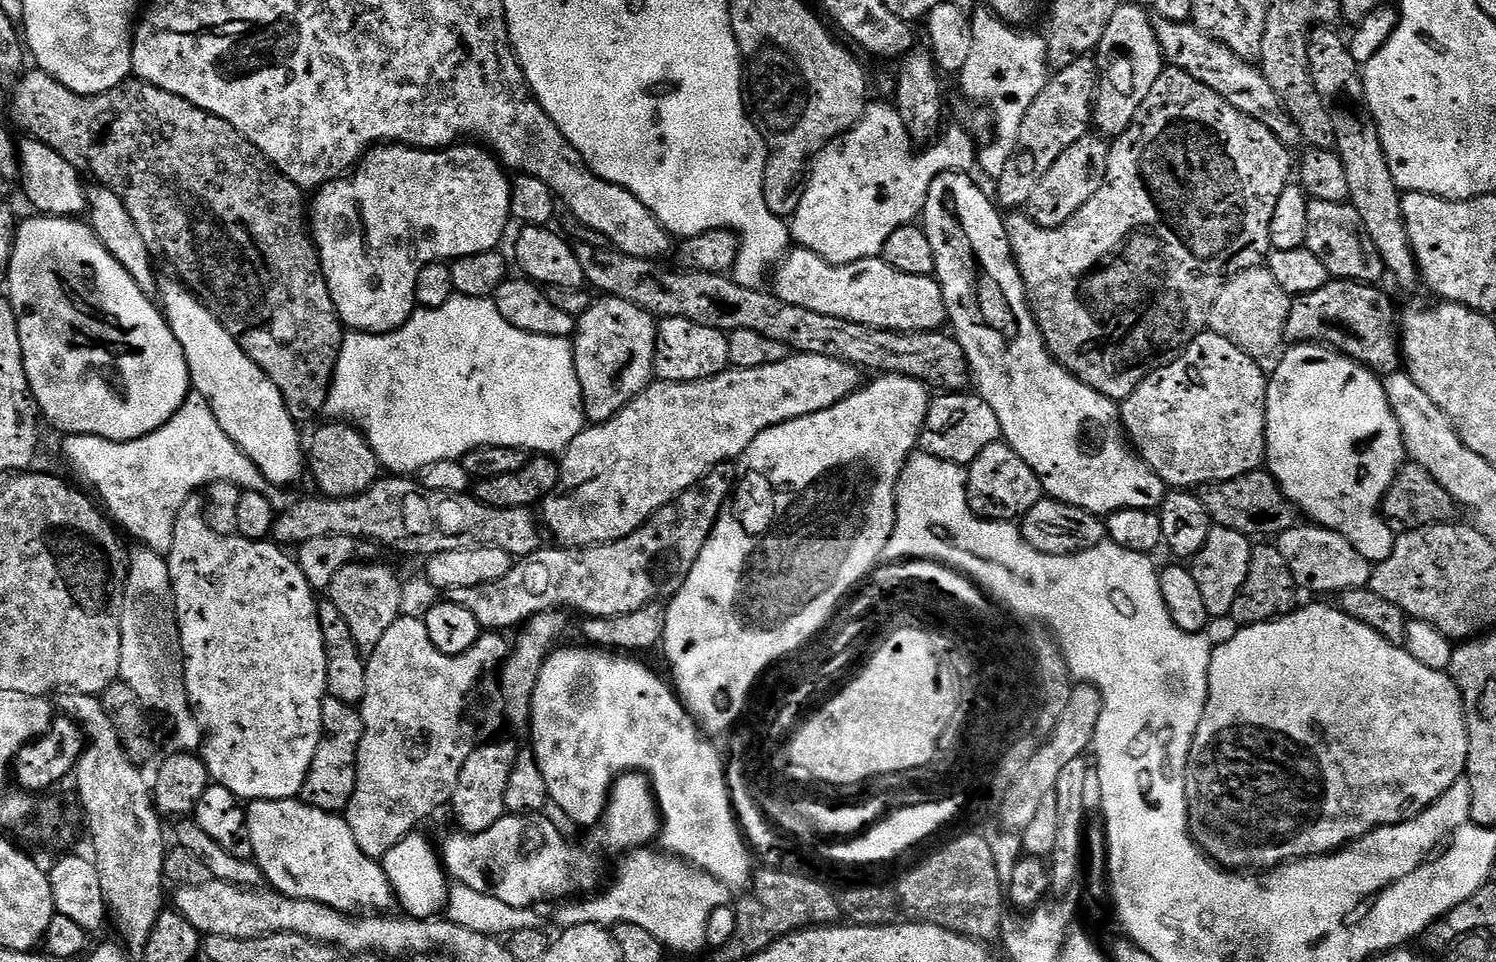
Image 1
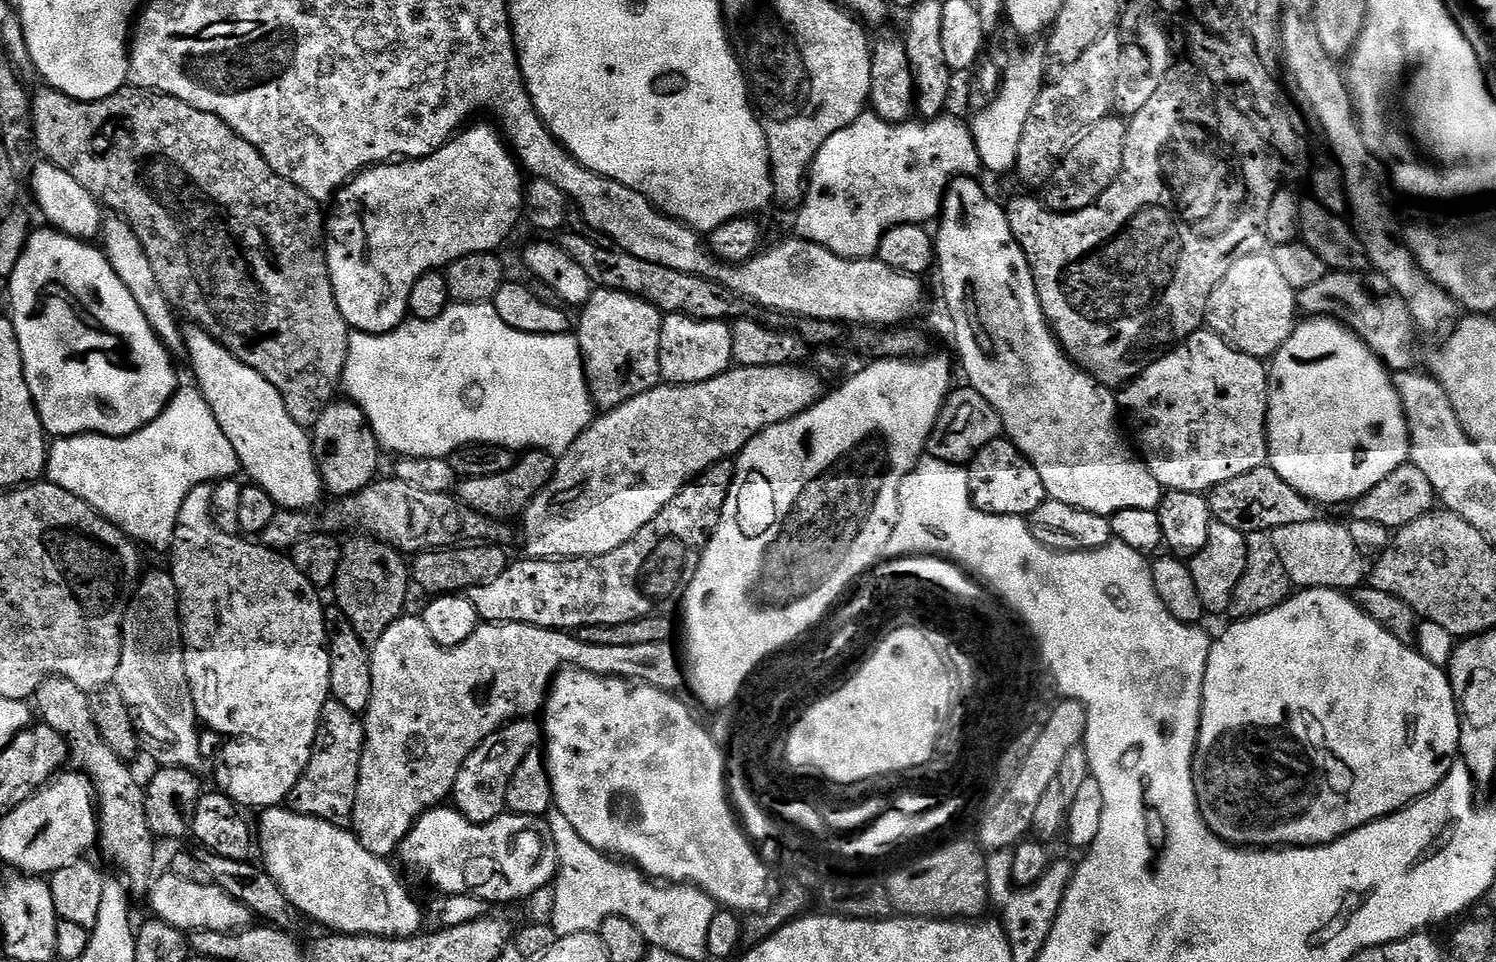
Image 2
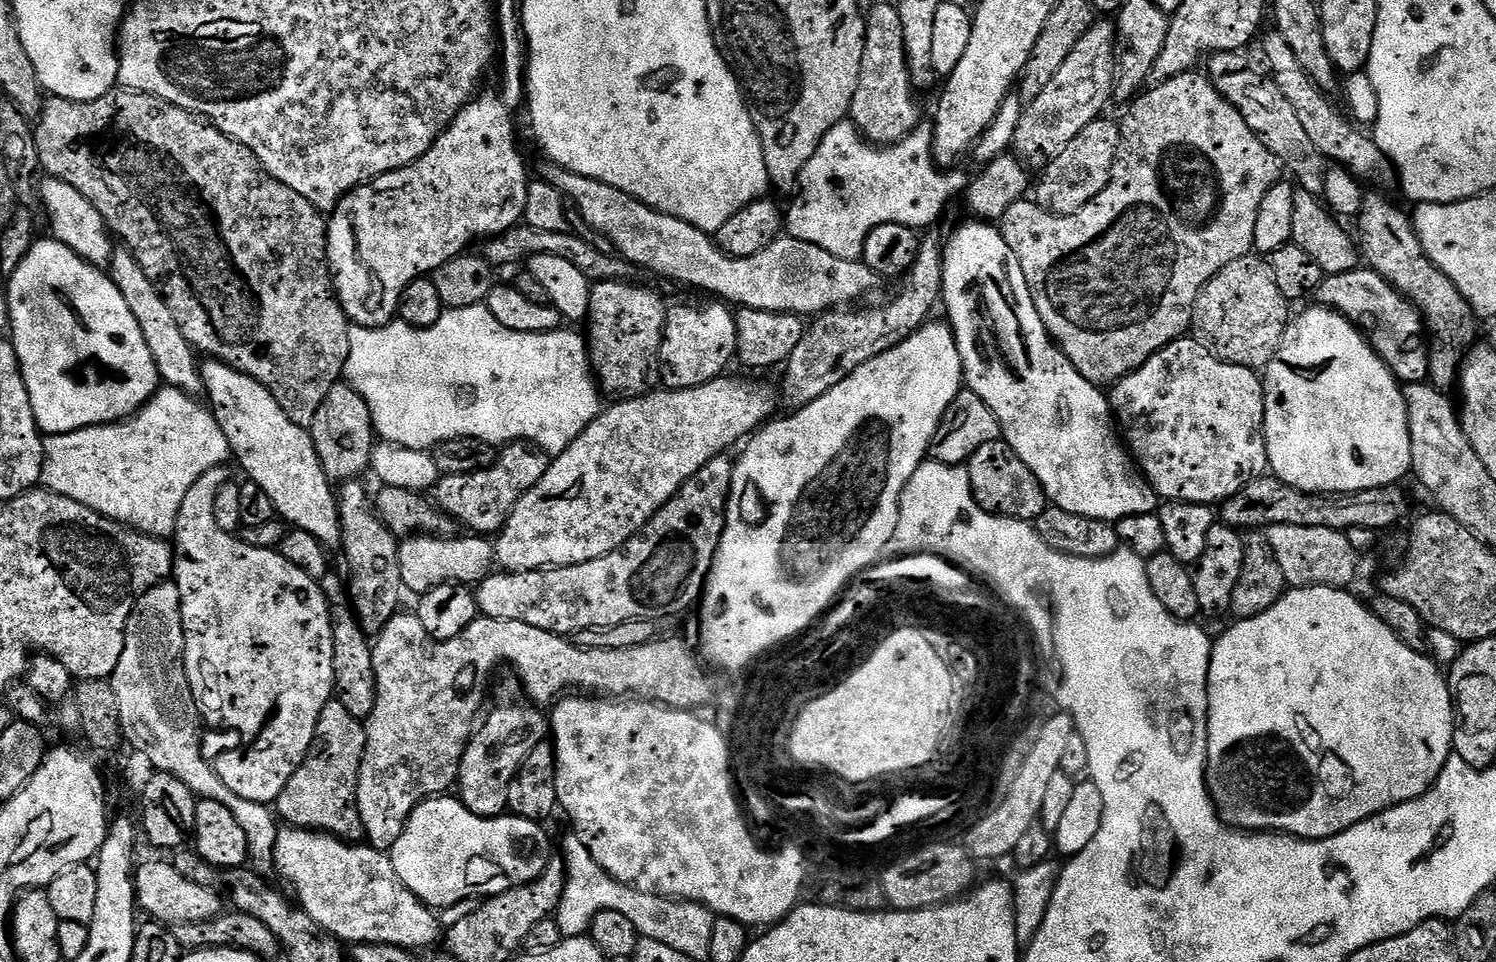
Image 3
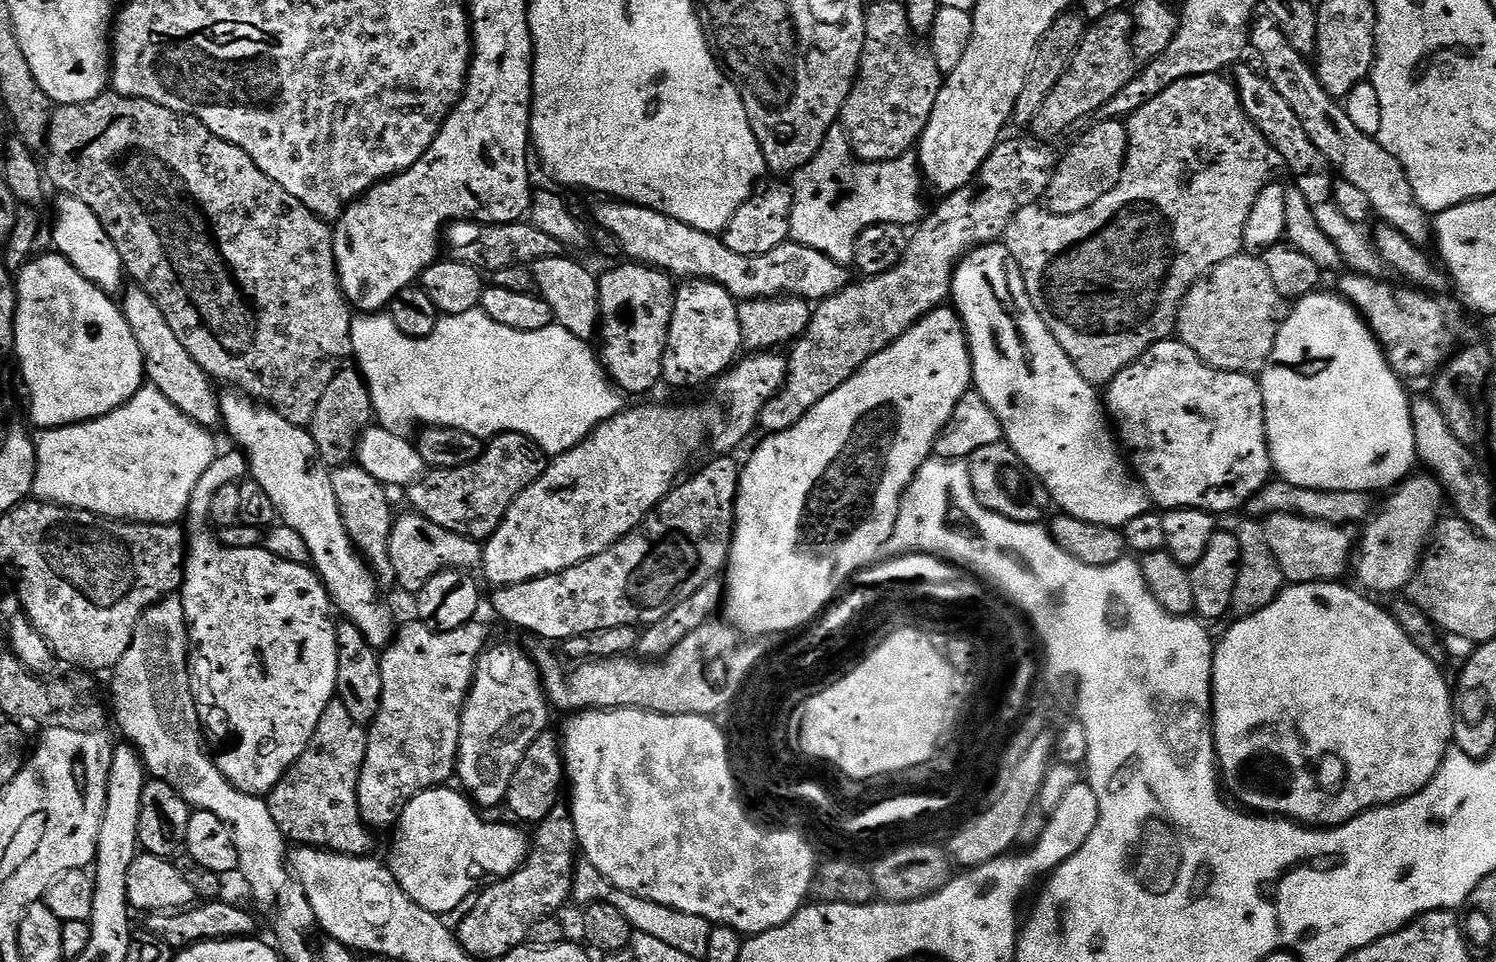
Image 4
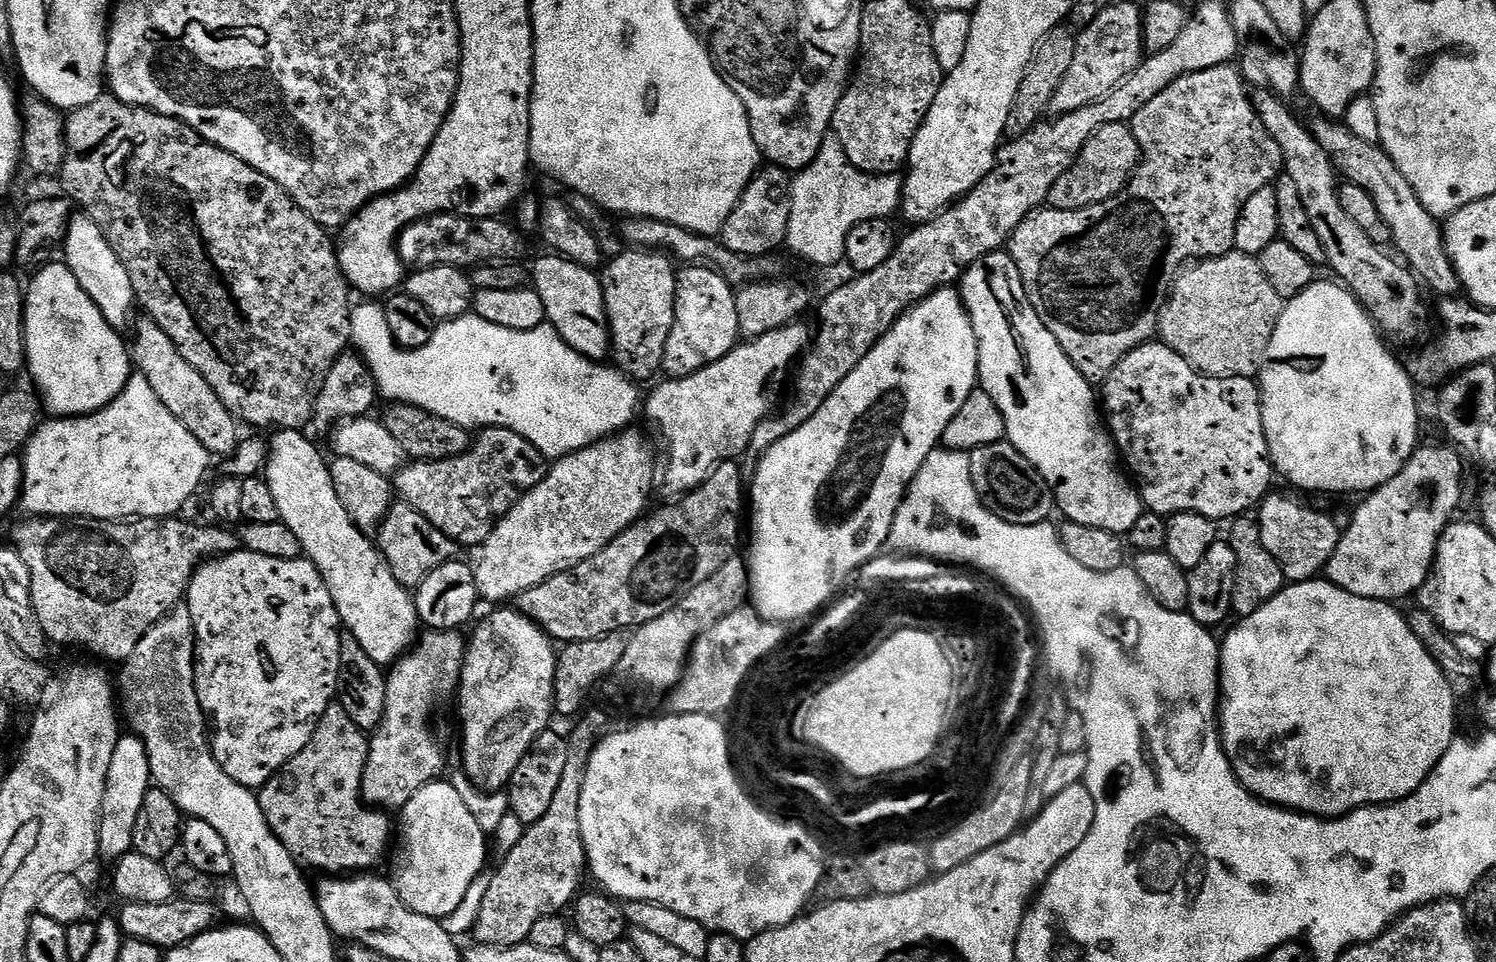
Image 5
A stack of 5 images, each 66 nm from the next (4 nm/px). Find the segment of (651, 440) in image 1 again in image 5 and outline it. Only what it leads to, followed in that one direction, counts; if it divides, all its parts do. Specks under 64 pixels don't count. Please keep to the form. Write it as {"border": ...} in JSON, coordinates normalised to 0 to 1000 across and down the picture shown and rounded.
{"border":[[[415,447],[410,453],[407,453],[406,457],[401,457],[398,462],[395,462],[394,466],[390,466],[386,470],[382,470],[380,474],[374,475],[367,485],[366,493],[362,501],[360,501],[360,505],[357,505],[357,509],[352,511],[350,518],[346,521],[340,533],[332,544],[332,550],[328,555],[328,559],[325,559],[321,574],[321,587],[318,587],[318,597],[318,614],[322,621],[324,620],[326,624],[334,624],[332,626],[340,626],[348,619],[348,615],[354,613],[354,609],[360,609],[362,605],[365,605],[365,601],[368,601],[374,595],[381,593],[384,588],[386,588],[392,580],[397,580],[397,576],[400,576],[400,572],[402,572],[408,563],[410,563],[410,559],[413,559],[426,541],[431,535],[432,529],[434,527],[433,515],[436,511],[436,502],[439,499],[439,478],[436,475],[436,466],[433,463],[433,457],[428,449],[422,449],[423,447]]]}

